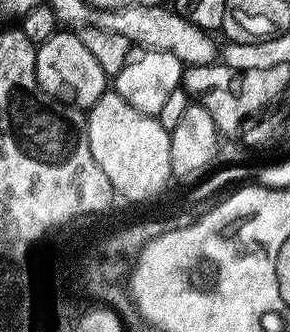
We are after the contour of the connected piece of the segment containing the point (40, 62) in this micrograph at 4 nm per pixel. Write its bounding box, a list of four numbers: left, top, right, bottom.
[36,30,107,110]

